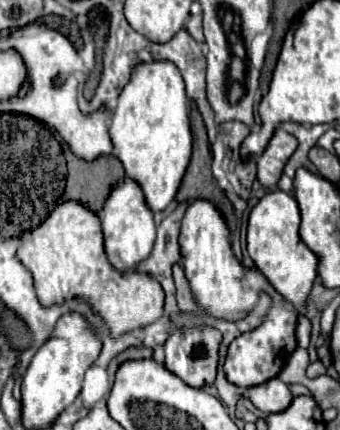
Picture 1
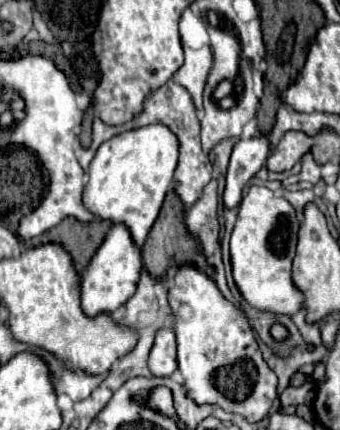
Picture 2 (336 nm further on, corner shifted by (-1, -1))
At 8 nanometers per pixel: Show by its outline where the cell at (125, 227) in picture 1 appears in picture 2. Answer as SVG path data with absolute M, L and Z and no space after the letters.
M115 224L93 260L89 262L83 282L81 282L81 306L87 316L95 316L99 312L113 312L121 304L125 304L131 296L133 290L137 290L137 282L143 272L143 258L141 258L141 248L133 242L133 236L129 234L129 228L125 224Z

